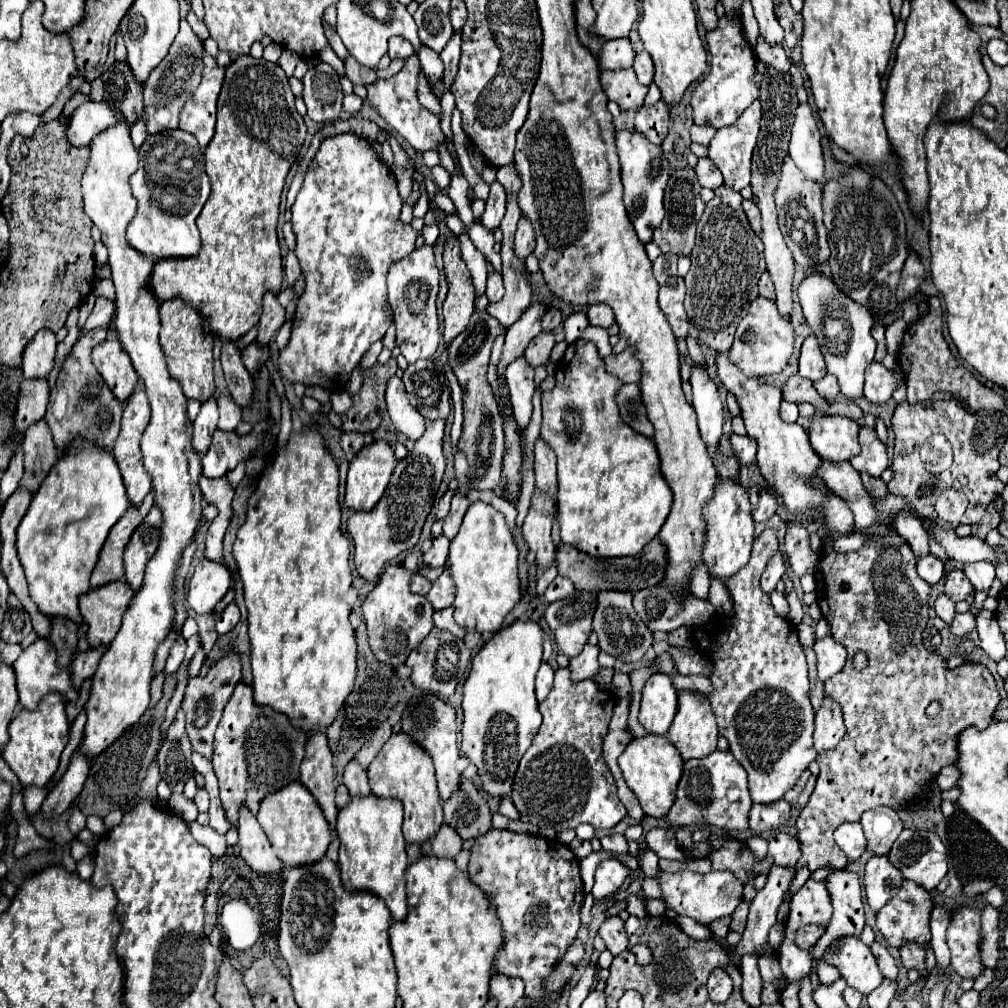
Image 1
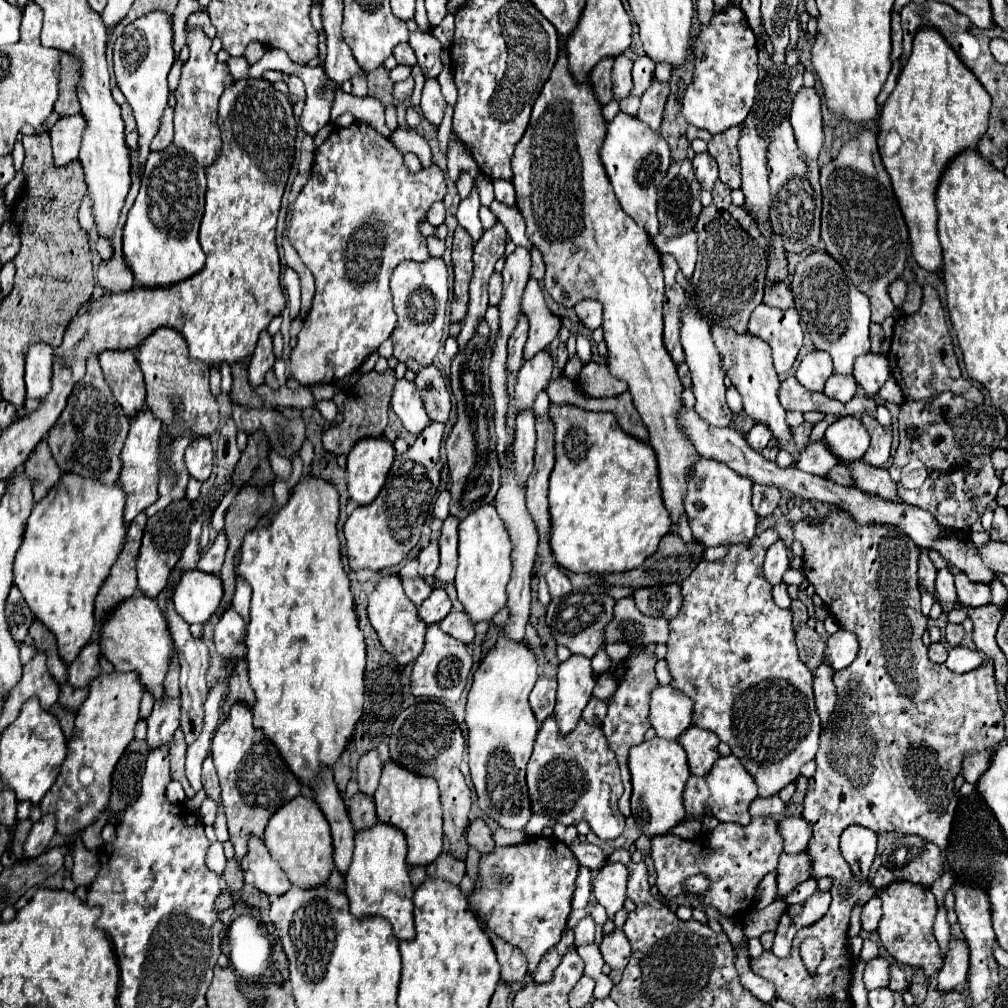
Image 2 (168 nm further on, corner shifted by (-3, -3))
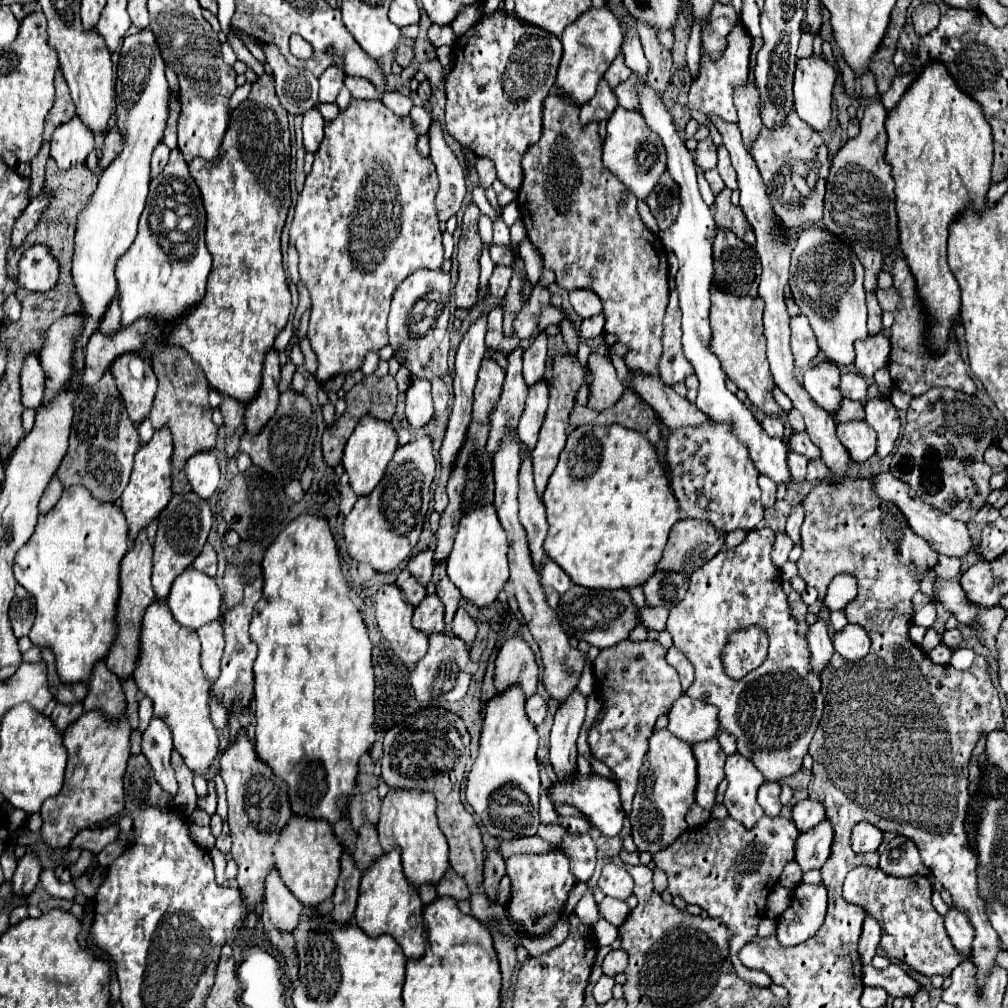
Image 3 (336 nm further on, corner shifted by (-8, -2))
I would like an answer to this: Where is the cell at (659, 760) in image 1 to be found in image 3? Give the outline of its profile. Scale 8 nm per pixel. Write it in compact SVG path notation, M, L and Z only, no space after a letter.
M668 729L654 731L650 735L650 749L644 757L644 765L640 771L638 791L632 801L632 839L638 847L638 851L650 851L656 853L668 843L672 843L678 835L686 831L686 815L690 807L696 803L696 759L692 755L692 747L674 737Z

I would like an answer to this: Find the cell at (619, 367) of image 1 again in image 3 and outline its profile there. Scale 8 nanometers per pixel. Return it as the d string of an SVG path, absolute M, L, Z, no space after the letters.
M592 353L588 359L590 371L594 375L594 381L590 385L590 395L588 395L588 405L594 411L602 411L612 407L624 393L622 383L616 379L614 365L608 355L598 355Z

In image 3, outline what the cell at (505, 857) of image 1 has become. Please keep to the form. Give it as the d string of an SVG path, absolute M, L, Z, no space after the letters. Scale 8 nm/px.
M554 849L542 855L512 855L510 859L506 859L506 875L512 881L510 901L506 905L508 917L524 935L548 935L562 917L568 893L576 885L576 877L570 871L570 859L566 857L566 853L562 849Z

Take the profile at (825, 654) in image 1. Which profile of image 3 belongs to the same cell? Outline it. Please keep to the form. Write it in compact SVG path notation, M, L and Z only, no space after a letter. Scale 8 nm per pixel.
M846 625L842 631L838 631L834 637L834 649L848 661L862 659L870 649L870 639L860 625Z

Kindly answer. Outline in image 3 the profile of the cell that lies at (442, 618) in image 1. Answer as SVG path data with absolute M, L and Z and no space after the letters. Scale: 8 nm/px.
M460 607L454 615L454 621L452 621L452 635L464 639L468 645L474 641L476 637L476 623L474 619Z

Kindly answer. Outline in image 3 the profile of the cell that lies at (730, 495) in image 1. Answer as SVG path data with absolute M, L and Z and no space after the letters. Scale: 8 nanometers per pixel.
M710 423L698 429L672 431L668 437L668 463L672 465L674 495L680 509L692 519L706 519L718 533L736 529L754 531L764 519L758 471L748 459L748 449L728 435L728 427Z

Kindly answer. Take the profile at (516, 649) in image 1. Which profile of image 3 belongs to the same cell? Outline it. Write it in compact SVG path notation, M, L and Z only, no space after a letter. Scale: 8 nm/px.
M512 685L506 691L484 703L482 733L478 757L468 773L466 801L474 813L482 819L486 831L500 839L516 839L536 835L540 827L538 797L538 731L526 715L526 697L520 685Z

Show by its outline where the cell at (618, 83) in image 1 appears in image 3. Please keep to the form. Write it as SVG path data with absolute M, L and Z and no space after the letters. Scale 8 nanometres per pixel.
M618 55L618 57L614 59L614 63L610 65L610 69L606 71L604 79L608 81L610 87L616 87L616 85L624 83L630 75L632 75L632 71L630 71L630 67L624 63L624 55Z

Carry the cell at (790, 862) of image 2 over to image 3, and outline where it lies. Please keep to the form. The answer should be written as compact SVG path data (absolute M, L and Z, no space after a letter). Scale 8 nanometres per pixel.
M822 821L820 827L814 827L814 831L800 835L794 847L794 861L800 865L802 873L822 869L822 865L830 855L830 845L832 845L832 827L828 827L828 821Z

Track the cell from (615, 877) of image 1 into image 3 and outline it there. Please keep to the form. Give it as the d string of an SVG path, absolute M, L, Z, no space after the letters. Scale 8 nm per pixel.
M606 863L598 879L598 887L604 895L626 901L634 891L634 879L624 871L622 865Z

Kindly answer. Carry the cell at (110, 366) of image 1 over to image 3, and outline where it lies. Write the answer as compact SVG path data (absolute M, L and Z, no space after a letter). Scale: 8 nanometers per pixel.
M124 353L112 361L110 373L116 379L132 423L142 423L144 417L148 417L156 395L156 375L148 361L138 353Z

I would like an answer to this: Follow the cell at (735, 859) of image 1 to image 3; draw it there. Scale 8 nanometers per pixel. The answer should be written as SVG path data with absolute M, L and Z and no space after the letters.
M764 815L752 829L746 829L732 817L726 817L726 823L724 819L712 819L700 829L688 829L672 845L654 853L656 867L668 875L668 891L672 897L682 897L686 903L700 905L710 917L718 917L730 929L730 959L734 971L740 979L752 985L770 987L772 979L760 971L744 967L738 953L756 937L756 927L766 917L766 897L776 885L784 865L792 861L798 835L800 833L796 833L794 823L782 815Z

